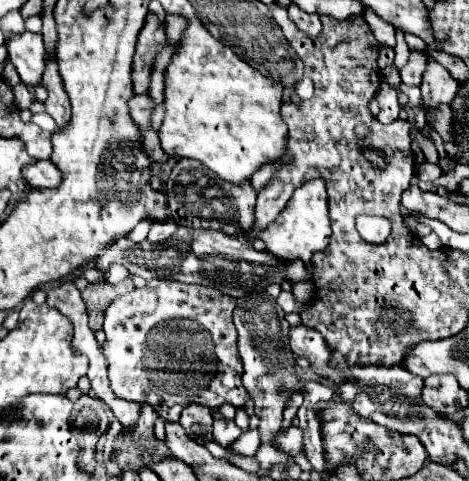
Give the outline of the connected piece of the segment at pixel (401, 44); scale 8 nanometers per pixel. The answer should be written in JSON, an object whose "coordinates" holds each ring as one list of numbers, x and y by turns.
{"coordinates":[[396,29,396,46,394,48,395,58,393,64,401,69,408,61,410,48,405,41,404,32,401,29]]}

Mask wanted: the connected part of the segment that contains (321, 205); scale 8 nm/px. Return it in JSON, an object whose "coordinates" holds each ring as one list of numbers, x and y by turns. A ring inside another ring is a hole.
{"coordinates":[[319,178,297,188,291,200,287,202,285,210,271,224,259,230,255,238,263,240,265,250,271,252,277,260,283,262,303,260,305,264,309,264,311,256,317,250,327,248,329,236,331,236,331,224,329,224,329,208,327,208,327,190,325,190,325,182]]}

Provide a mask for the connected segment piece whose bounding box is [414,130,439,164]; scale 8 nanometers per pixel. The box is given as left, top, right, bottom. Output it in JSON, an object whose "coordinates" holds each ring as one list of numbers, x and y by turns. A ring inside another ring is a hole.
{"coordinates":[[416,130,414,136,419,148,425,156,426,161,434,164,439,163,438,151,434,143,431,140,424,138,421,135,420,130]]}

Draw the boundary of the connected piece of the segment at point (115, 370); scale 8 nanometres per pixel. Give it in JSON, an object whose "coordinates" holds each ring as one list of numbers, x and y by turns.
{"coordinates":[[151,280,147,282,145,288,135,288,133,292,113,300,107,308,107,320,105,320,105,334,107,340,103,344,103,354,107,358,109,364,109,380,111,380,111,388,117,396,123,396,123,400,135,400,137,404,151,404,155,408,155,412,163,418,163,422,177,422,181,410,187,404,207,404,209,408,219,408,223,404,233,404,235,408,243,406,245,400,249,398,247,390,241,384,241,376,243,376,243,364,237,352,237,330,233,324,233,308,235,308,235,298,221,294,217,288,209,288,209,286,193,286,193,284,181,284,175,280]]}

